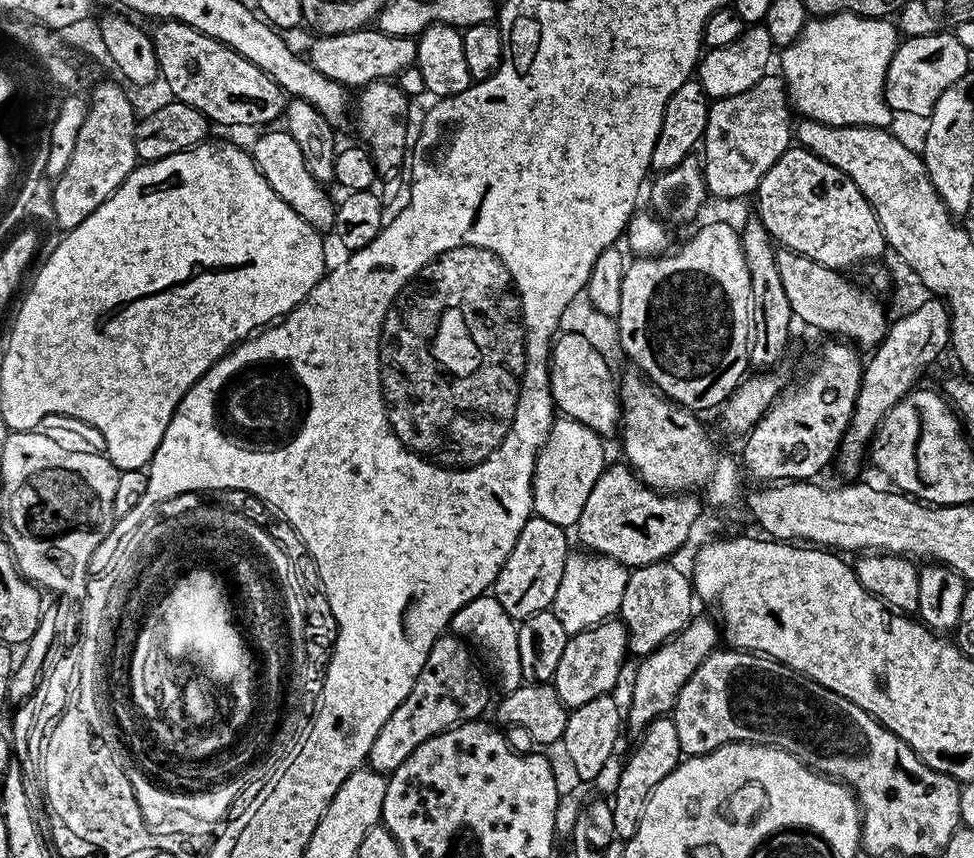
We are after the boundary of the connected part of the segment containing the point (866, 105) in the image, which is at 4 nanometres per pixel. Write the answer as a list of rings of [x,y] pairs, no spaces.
[[[837,12],[832,16],[815,17],[806,23],[800,37],[791,45],[783,47],[779,55],[781,75],[785,81],[793,107],[802,112],[805,119],[842,126],[889,127],[894,114],[888,105],[885,92],[885,78],[900,45],[897,25],[888,18],[860,16],[854,12]]]

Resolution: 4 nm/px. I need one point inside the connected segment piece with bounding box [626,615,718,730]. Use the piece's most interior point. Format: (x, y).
(662, 674)

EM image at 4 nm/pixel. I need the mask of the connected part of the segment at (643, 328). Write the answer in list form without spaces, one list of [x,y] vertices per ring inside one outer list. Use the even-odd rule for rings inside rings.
[[[708,224],[705,228],[698,229],[680,249],[678,248],[658,256],[641,256],[633,259],[633,264],[631,261],[625,267],[624,277],[621,280],[621,308],[620,313],[615,316],[614,325],[620,331],[620,344],[624,347],[625,354],[640,367],[637,369],[647,376],[648,381],[663,396],[668,397],[681,408],[691,408],[693,412],[700,414],[703,413],[703,408],[719,409],[724,401],[735,392],[740,381],[745,379],[746,373],[749,371],[749,343],[753,338],[750,272],[746,266],[746,258],[743,257],[740,233],[728,224]]]

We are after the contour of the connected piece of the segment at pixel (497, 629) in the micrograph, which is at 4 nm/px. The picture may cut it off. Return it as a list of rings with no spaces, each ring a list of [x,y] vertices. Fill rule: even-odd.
[[[485,594],[474,598],[470,602],[466,602],[466,606],[462,606],[462,610],[458,610],[458,614],[454,614],[450,625],[451,631],[459,636],[461,640],[467,642],[479,655],[484,655],[483,663],[488,663],[487,671],[493,672],[496,675],[496,684],[500,687],[501,693],[513,692],[518,690],[520,685],[525,683],[524,675],[522,674],[522,658],[518,658],[518,624],[512,619],[510,614],[506,614],[506,610],[502,610],[502,602],[498,602],[495,596]]]

